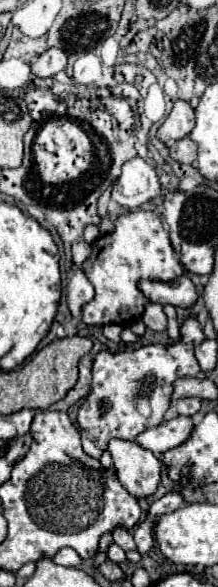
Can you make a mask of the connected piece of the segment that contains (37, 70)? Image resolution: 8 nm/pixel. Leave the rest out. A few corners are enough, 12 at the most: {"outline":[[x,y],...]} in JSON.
{"outline":[[49,48],[35,62],[31,72],[49,78],[65,70],[67,56],[59,48]]}

